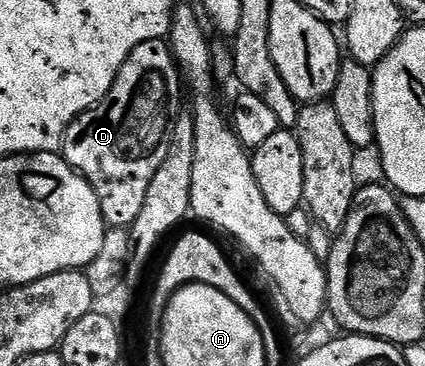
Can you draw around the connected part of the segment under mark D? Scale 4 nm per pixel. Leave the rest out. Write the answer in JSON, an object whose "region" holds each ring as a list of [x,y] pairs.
{"region":[[[166,41],[143,42],[121,64],[113,88],[96,106],[69,124],[61,156],[97,192],[103,221],[111,228],[130,228],[141,216],[145,192],[165,152],[181,103],[181,71]]]}

